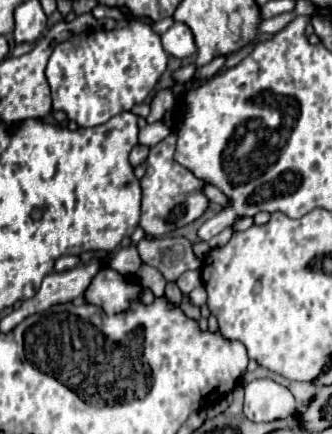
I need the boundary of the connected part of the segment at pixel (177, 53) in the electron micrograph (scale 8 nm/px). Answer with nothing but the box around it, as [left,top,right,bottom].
[163,22,195,58]

